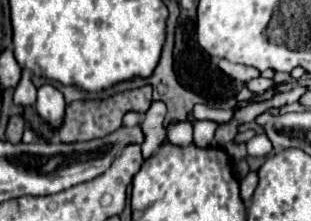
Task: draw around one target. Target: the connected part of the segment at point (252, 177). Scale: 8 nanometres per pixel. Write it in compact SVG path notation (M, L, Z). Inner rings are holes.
M250 172L250 174L240 182L240 196L242 196L242 200L244 200L246 204L250 202L256 186L258 186L258 172Z

